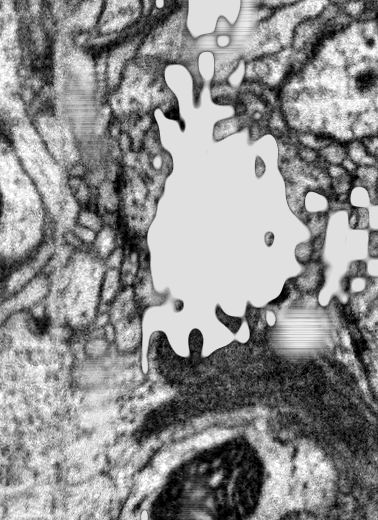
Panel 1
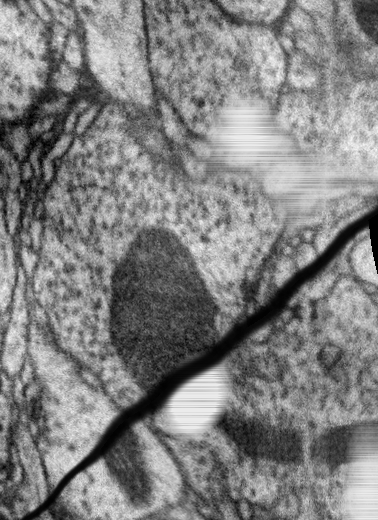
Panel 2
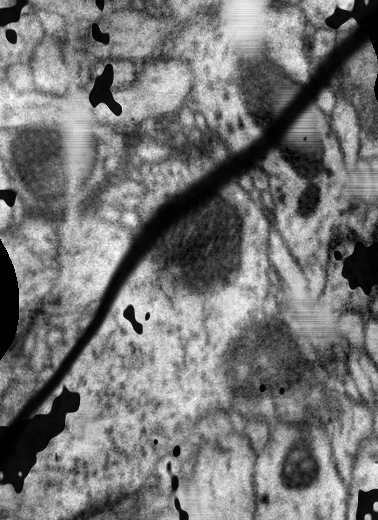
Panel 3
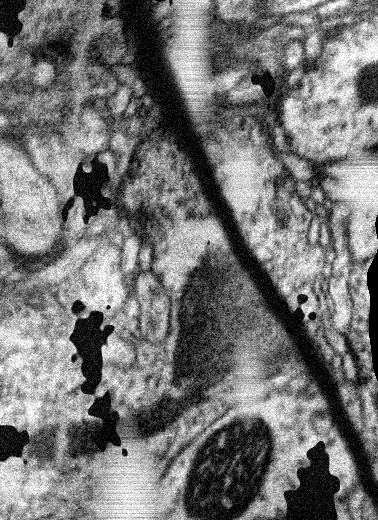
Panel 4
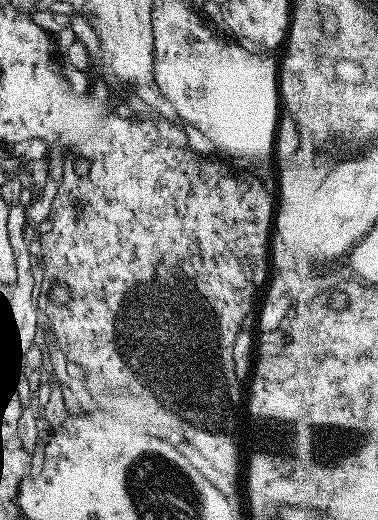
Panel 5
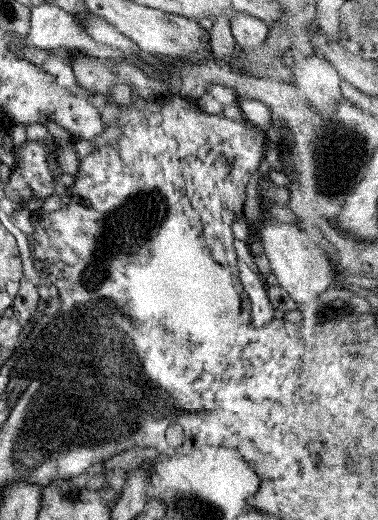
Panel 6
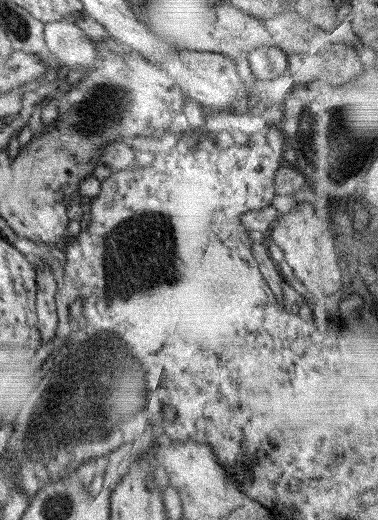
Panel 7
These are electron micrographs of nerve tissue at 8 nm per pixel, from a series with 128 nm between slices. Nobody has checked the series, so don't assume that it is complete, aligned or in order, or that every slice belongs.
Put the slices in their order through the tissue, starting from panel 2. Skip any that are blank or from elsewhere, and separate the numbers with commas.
2, 5, 4, 1, 6, 7, 3

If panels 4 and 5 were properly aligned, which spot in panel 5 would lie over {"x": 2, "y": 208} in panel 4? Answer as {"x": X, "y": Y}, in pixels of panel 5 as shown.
{"x": 374, "y": 202}

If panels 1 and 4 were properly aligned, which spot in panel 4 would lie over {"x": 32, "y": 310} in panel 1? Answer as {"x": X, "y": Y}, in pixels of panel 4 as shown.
{"x": 49, "y": 291}

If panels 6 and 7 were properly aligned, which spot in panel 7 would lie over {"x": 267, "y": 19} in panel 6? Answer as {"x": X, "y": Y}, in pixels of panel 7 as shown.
{"x": 277, "y": 36}

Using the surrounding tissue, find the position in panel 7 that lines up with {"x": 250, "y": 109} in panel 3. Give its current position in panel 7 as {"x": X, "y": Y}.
{"x": 148, "y": 112}

